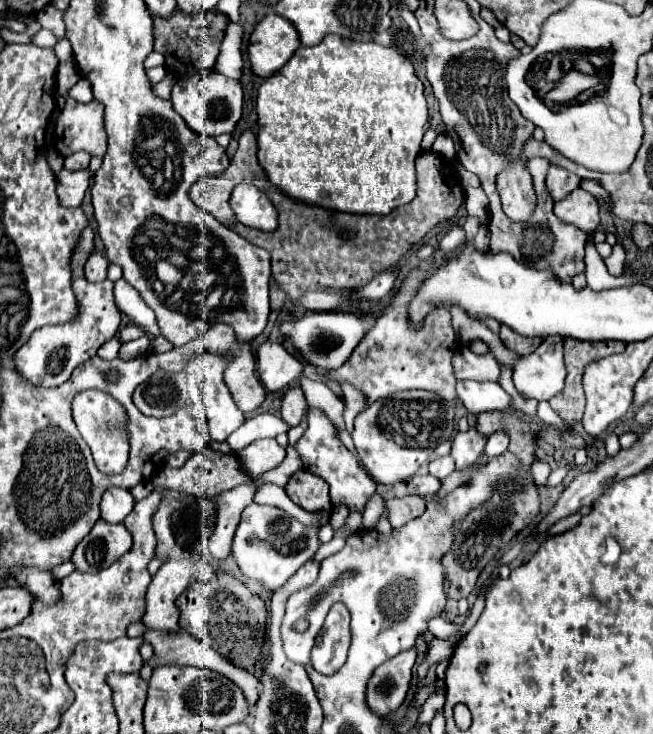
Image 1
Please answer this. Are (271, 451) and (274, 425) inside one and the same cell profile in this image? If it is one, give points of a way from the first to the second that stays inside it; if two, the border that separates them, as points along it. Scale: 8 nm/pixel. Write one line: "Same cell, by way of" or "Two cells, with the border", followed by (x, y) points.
Two cells, with the border (237, 453), (240, 450), (243, 450), (246, 446), (249, 446), (252, 442), (255, 442), (256, 440), (266, 438), (278, 438)

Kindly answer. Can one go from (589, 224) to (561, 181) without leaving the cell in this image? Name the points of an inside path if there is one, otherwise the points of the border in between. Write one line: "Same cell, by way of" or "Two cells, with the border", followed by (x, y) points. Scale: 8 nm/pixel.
Two cells, with the border (555, 203), (563, 200), (570, 192), (580, 187)

